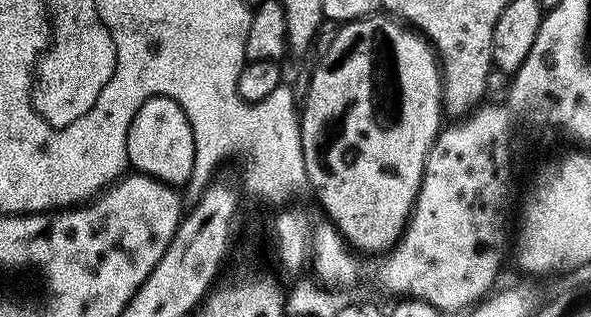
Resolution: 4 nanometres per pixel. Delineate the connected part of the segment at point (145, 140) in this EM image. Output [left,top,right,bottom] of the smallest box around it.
[128,96,196,186]

